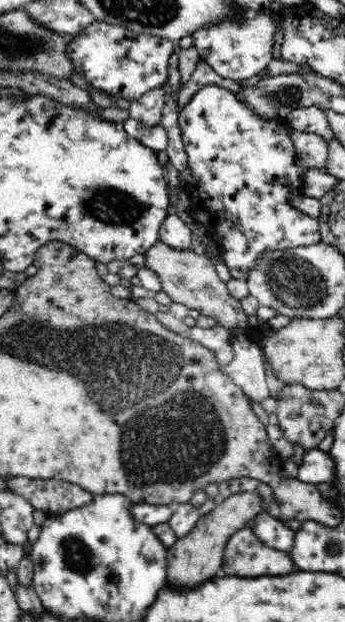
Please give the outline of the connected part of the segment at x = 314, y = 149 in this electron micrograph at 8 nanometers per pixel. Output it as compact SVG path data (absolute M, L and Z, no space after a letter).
M288 125L288 136L292 140L298 166L304 170L324 167L327 159L326 140L314 132L298 131Z

